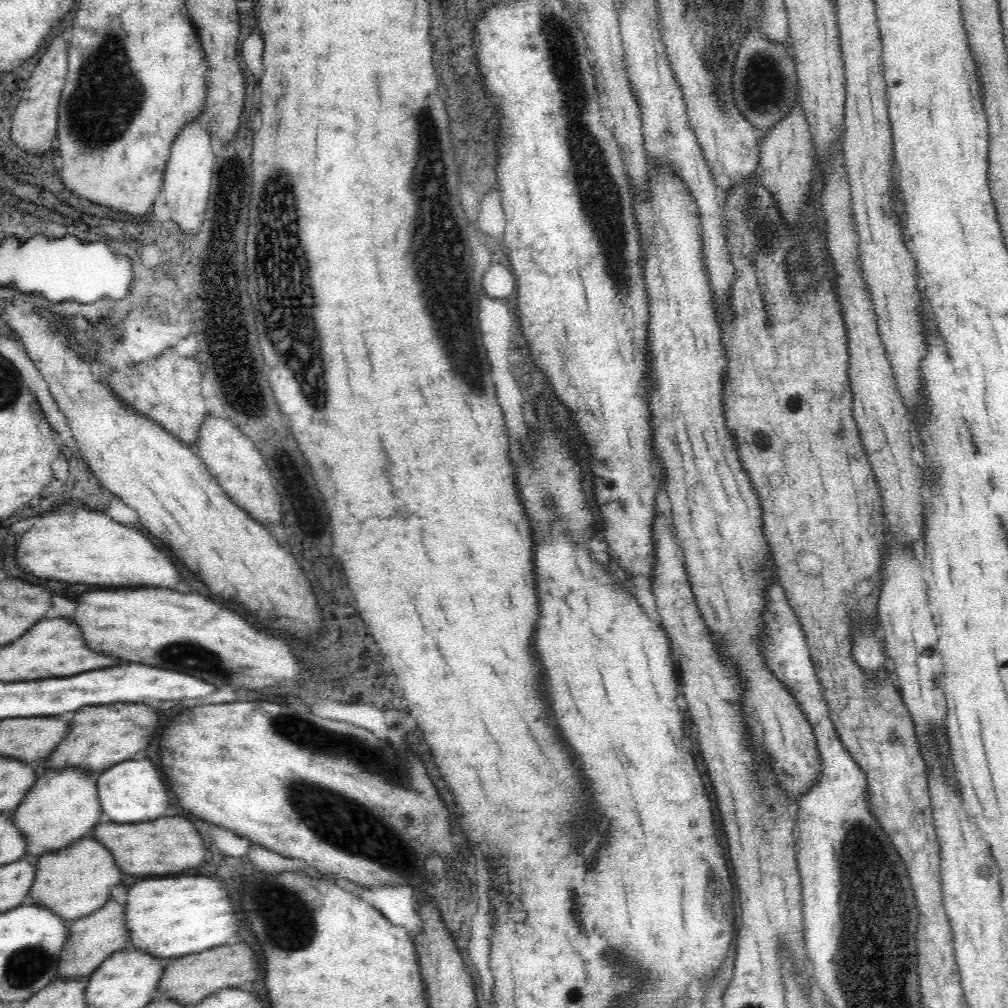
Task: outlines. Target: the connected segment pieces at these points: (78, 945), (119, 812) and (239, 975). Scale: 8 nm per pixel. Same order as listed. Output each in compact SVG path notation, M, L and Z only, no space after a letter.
M111 897L98 910L70 922L68 942L66 942L66 946L62 950L62 958L58 962L58 977L62 977L62 979L68 977L88 978L106 958L128 946L130 931L126 925L124 912L126 912L124 903Z
M124 760L97 774L98 796L106 821L136 823L156 820L170 808L170 790L160 768L150 760Z
M248 944L220 946L169 960L164 968L158 992L186 1006L200 1004L204 998L212 996L222 988L240 988L246 982L256 982L262 974L258 954Z

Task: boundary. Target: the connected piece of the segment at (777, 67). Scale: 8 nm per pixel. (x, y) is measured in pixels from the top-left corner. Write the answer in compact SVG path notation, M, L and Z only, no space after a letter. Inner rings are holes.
M753 23L738 50L736 68L732 74L733 102L736 102L740 112L746 116L755 127L758 136L762 138L762 134L766 134L772 128L772 124L776 124L790 112L796 95L798 95L798 78L795 59L790 49L760 36Z

